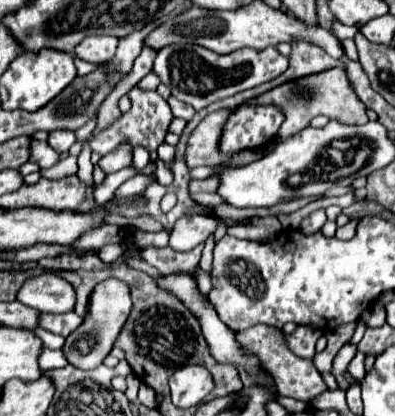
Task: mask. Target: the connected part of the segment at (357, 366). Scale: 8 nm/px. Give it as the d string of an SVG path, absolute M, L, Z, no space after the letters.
M357 351L356 355L354 356L354 360L350 362L350 366L348 366L348 372L356 378L356 381L360 382L364 376L366 376L366 369L365 369L365 358L366 356Z

